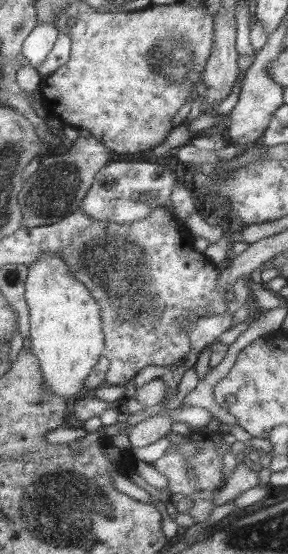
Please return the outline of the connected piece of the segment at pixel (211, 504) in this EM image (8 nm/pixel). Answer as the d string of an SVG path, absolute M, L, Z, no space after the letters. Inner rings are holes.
M202 439L200 441L189 441L181 447L168 447L166 454L151 463L158 472L168 480L168 487L172 493L181 493L192 501L188 510L189 516L195 523L203 523L211 517L215 511L215 491L219 491L225 485L225 473L223 473L223 459L219 457L216 441ZM188 469L194 471L191 477Z

